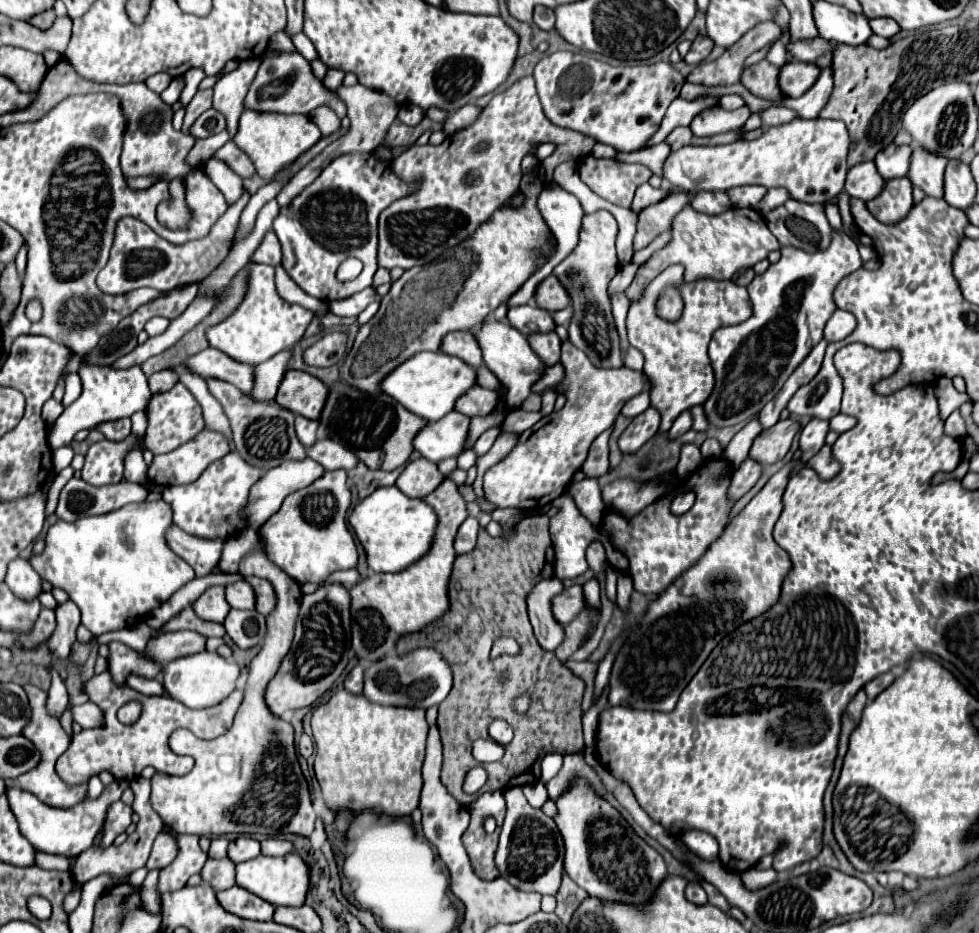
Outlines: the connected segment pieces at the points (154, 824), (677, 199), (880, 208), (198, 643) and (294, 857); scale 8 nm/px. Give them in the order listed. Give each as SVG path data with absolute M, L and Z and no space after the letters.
M140 776L140 778L134 778L134 780L130 782L130 788L132 788L134 794L136 794L136 800L134 800L134 804L132 804L132 810L136 812L132 815L132 821L135 824L138 823L136 830L134 830L134 832L126 838L126 842L120 844L120 846L108 846L108 848L90 846L88 850L84 850L84 854L80 854L80 856L76 858L76 864L72 866L72 874L74 874L74 878L78 878L78 882L84 884L84 882L96 878L98 874L108 872L108 874L112 874L112 876L116 878L116 884L118 884L118 882L122 882L122 876L124 876L124 874L134 872L134 870L138 870L138 868L142 868L142 866L146 864L146 860L148 860L148 856L150 856L152 842L154 842L156 834L164 828L164 824L162 824L160 816L152 810L150 802L148 802L148 796L150 796L150 780L146 780L146 778L142 778L142 776Z
M672 192L662 202L644 208L638 214L638 230L634 236L634 250L646 248L656 236L666 232L672 224L672 218L692 200L690 192Z
M906 176L886 180L882 194L870 200L866 206L878 222L884 224L900 222L912 208L912 182Z
M186 630L186 632L166 632L150 638L146 654L150 658L156 658L156 662L160 664L168 664L176 658L190 656L202 650L206 650L206 638L202 634Z
M296 852L286 854L282 858L260 854L258 858L240 862L236 866L236 884L250 890L252 894L264 898L266 902L270 902L274 906L300 906L300 904L304 904L308 888L310 888L310 868Z

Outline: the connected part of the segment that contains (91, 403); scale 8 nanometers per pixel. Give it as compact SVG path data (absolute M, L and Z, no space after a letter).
M138 366L138 378L106 378L106 380L82 380L82 394L76 402L72 402L70 406L64 408L64 412L60 414L60 418L52 424L50 434L48 434L48 442L50 448L60 448L60 446L68 446L72 442L72 436L78 430L92 430L94 426L98 426L100 422L106 420L116 420L116 418L124 418L124 416L132 416L138 410L146 410L148 400L152 398L152 392L148 388L146 376L142 372L142 368Z

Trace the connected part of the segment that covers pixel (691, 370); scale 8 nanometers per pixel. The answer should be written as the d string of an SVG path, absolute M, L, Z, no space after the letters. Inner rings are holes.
M670 266L666 268L644 292L640 302L632 302L630 310L628 310L628 320L626 320L626 328L628 328L628 340L634 348L638 348L644 354L644 374L648 374L650 382L652 382L652 390L650 390L650 402L652 408L656 408L662 416L662 424L660 430L670 430L672 422L678 418L680 412L684 412L686 408L692 408L696 404L704 404L706 398L710 396L712 388L714 388L714 372L710 366L710 358L708 358L708 342L712 338L712 334L728 324L740 324L744 322L748 316L752 314L752 304L748 298L747 288L738 286L732 280L698 280L698 282L684 282L682 278L682 266ZM674 286L682 300L684 300L684 310L680 314L678 320L670 322L658 316L656 312L656 302L662 294L664 288Z

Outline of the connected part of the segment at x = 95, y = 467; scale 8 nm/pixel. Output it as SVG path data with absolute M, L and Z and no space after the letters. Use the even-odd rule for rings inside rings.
M130 434L128 444L126 440L124 442L102 440L92 444L82 468L82 480L92 486L106 486L120 482L124 478L124 460L136 448L146 450L144 442L136 434Z

